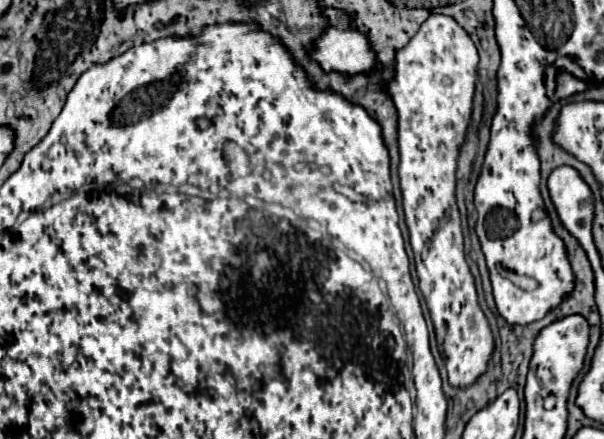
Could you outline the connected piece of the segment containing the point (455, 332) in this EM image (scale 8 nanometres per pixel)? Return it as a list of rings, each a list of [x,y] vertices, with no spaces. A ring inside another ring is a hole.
[[[430,16],[414,38],[394,54],[394,76],[384,84],[386,94],[394,100],[398,112],[398,150],[400,150],[400,190],[404,218],[410,232],[410,246],[414,250],[414,262],[418,272],[418,286],[428,304],[434,326],[436,342],[446,360],[448,382],[454,388],[470,388],[486,370],[494,352],[494,336],[490,324],[480,310],[474,276],[466,262],[462,222],[456,204],[456,170],[460,146],[466,138],[466,128],[472,116],[472,100],[476,92],[476,70],[478,54],[472,38],[466,30],[450,16]],[[444,344],[448,344],[448,356],[444,356]]]

